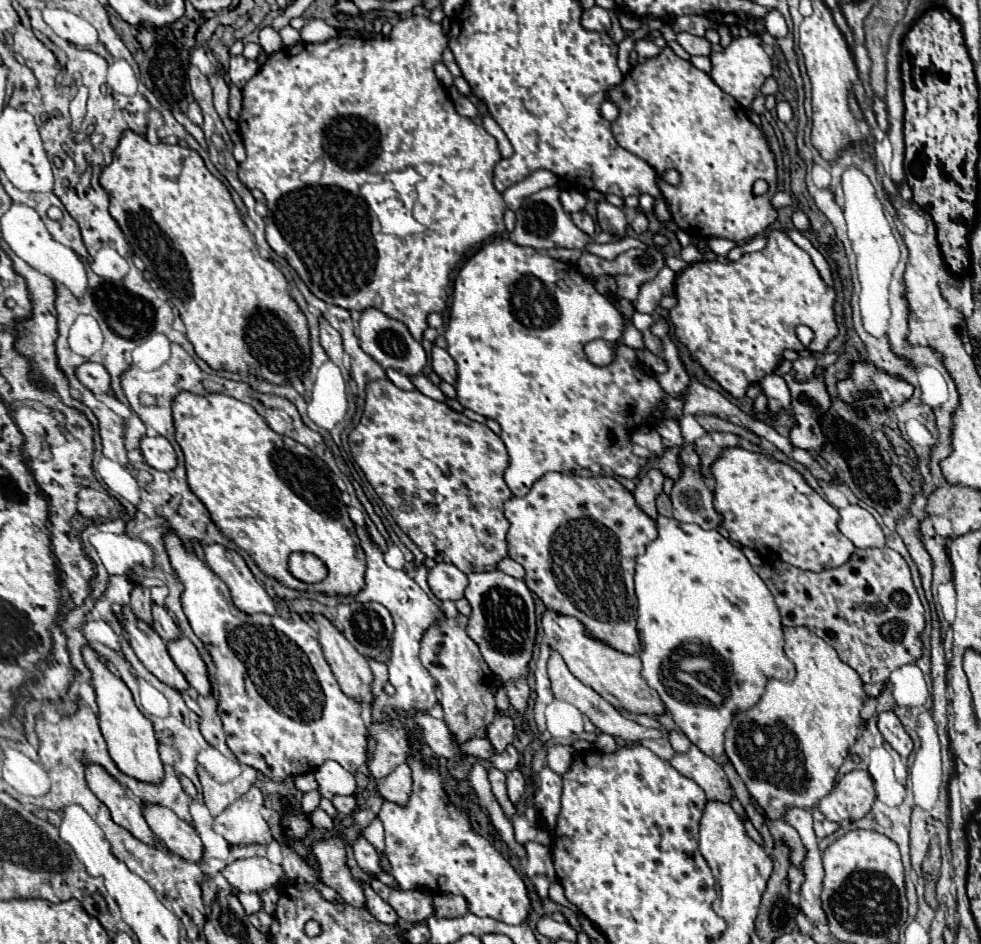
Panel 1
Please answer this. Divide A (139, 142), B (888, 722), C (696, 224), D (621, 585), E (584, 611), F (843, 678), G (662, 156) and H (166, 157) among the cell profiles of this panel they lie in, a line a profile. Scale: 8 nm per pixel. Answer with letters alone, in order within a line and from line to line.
A H
B
C G
D E
F

